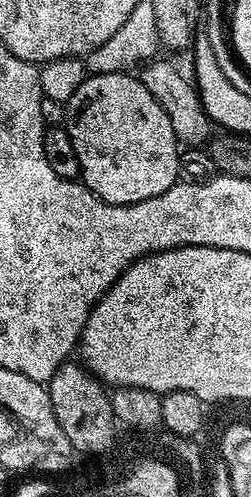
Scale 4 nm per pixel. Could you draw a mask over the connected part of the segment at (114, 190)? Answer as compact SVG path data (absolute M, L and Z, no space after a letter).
M107 73L106 75L89 75L79 85L79 89L75 89L75 93L70 97L69 102L64 104L65 108L65 132L71 137L71 145L75 145L75 154L79 156L79 169L81 170L80 182L90 187L98 197L103 201L107 201L111 205L131 205L139 201L147 201L147 197L159 197L163 193L167 193L167 189L171 189L173 183L179 179L179 144L175 133L171 129L171 121L167 117L167 113L163 113L163 109L159 105L159 101L155 101L155 97L151 97L151 93L147 93L147 89L142 85L140 78L134 77L129 73L116 75L115 73Z

